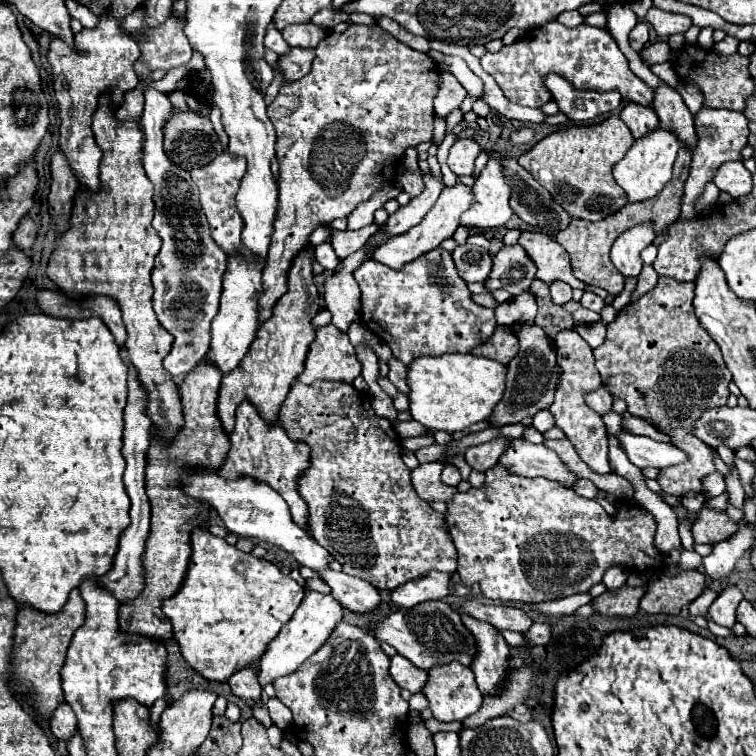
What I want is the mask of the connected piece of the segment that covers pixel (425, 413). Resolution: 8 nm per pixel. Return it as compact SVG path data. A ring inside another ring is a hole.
M450 353L450 355L440 355L440 357L422 357L416 359L408 367L408 387L410 387L410 415L418 423L422 423L428 429L442 429L448 433L464 431L470 425L488 419L494 411L494 407L502 401L504 391L506 391L506 373L508 367L502 365L500 361L488 359L488 357L478 357L472 353Z

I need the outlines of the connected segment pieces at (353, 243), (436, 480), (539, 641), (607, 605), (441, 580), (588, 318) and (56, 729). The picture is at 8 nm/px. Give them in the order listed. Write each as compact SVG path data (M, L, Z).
M374 223L368 225L368 227L362 227L358 231L350 231L350 229L340 231L340 229L330 227L330 243L332 243L338 259L344 259L350 253L358 251L376 229L378 229L378 225L374 225Z
M440 459L440 461L424 463L412 471L412 485L414 485L414 489L422 501L448 503L456 495L456 491L458 491L456 487L448 487L440 481L440 473L442 473L444 465L446 465L446 461Z
M534 623L534 627L530 627L530 631L524 635L530 639L530 647L546 645L552 639L552 627L548 623Z
M624 585L616 591L604 591L600 597L592 599L592 607L600 615L632 617L638 611L638 603L642 595L644 595L644 587Z
M428 573L426 577L420 577L416 581L408 581L400 587L396 587L390 593L390 599L396 607L408 609L408 607L414 607L422 601L444 599L450 593L452 593L450 575L446 575L446 573Z
M580 307L578 310L576 310L573 313L573 317L574 317L574 327L586 323L593 323L600 320L599 314L583 307Z
M62 701L58 709L54 709L50 717L50 729L58 739L70 739L76 729L76 715L74 711Z

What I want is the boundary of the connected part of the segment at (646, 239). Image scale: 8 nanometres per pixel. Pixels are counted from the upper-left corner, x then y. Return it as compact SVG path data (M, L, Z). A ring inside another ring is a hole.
M640 223L632 227L630 231L624 231L612 245L610 259L614 267L624 277L638 277L638 271L642 269L640 251L648 247L654 239L654 223Z

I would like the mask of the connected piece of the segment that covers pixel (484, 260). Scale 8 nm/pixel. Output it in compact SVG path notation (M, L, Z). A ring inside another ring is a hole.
M464 243L452 251L452 257L454 257L454 265L458 269L458 275L466 283L470 283L470 281L484 283L484 279L488 279L492 273L492 257L482 247Z

